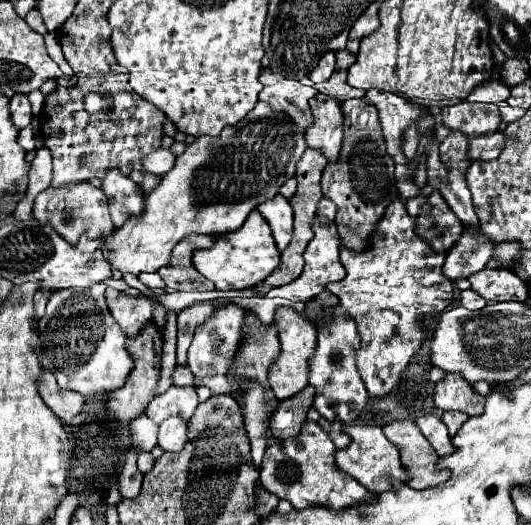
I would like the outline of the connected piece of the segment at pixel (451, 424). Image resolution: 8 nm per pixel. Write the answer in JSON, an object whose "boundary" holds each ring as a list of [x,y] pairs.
{"boundary":[[[444,412],[442,420],[444,420],[444,424],[448,426],[450,436],[454,436],[454,434],[460,430],[460,426],[468,420],[468,414],[464,414],[464,412]]]}

